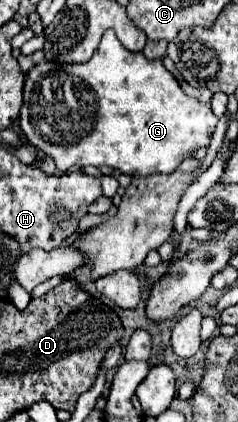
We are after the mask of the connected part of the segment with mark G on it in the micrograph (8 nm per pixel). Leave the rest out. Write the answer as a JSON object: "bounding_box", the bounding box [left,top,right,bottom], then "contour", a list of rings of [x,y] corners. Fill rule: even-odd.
{"bounding_box":[21,29,219,175],"contour":[[[111,29],[103,35],[99,49],[87,63],[57,65],[41,61],[35,65],[27,75],[23,97],[21,131],[29,143],[57,163],[59,171],[93,165],[119,169],[125,175],[171,173],[183,159],[209,145],[219,121],[211,105],[183,93],[159,59],[149,61],[143,53],[127,51]],[[47,79],[51,93],[59,93],[59,101],[65,103],[63,113],[57,113],[65,119],[55,119],[57,125],[45,121],[45,113],[51,113],[55,105],[43,95],[47,93],[43,89]],[[67,123],[69,127],[65,127]]]}

